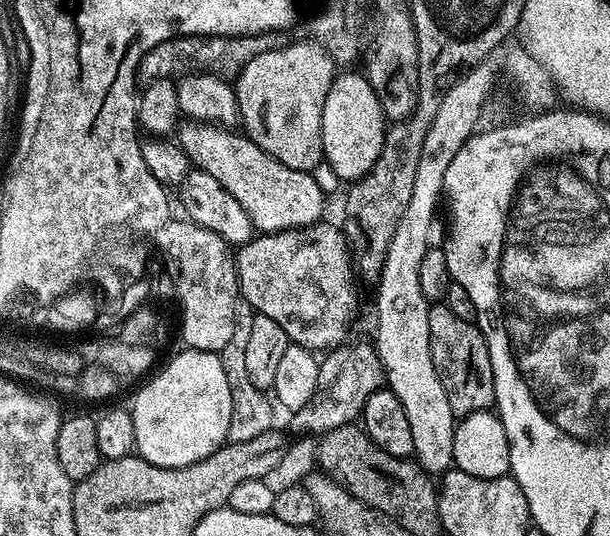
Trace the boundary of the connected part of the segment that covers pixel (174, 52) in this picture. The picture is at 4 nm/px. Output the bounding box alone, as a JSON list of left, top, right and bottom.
[136,33,288,82]

